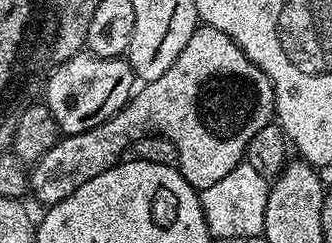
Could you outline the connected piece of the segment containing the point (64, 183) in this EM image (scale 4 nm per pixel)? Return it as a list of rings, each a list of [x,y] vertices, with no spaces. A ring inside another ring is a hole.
[[[201,24],[198,25],[197,31],[191,36],[191,40],[187,40],[187,48],[183,48],[183,52],[179,52],[179,60],[175,60],[175,64],[171,64],[171,68],[167,68],[167,72],[163,72],[163,76],[159,76],[159,80],[144,83],[144,85],[130,97],[128,104],[126,104],[115,117],[111,120],[107,120],[101,126],[87,128],[87,132],[66,134],[58,137],[57,143],[55,143],[40,160],[32,163],[31,173],[29,174],[29,188],[32,197],[35,196],[42,202],[42,207],[48,208],[55,204],[59,204],[59,200],[71,196],[71,192],[75,192],[75,188],[83,188],[83,184],[87,184],[87,180],[91,180],[91,176],[99,176],[99,172],[103,172],[107,168],[117,165],[119,159],[124,155],[121,153],[123,153],[132,142],[139,141],[144,134],[162,134],[162,136],[165,137],[175,149],[177,149],[177,159],[175,159],[177,169],[180,170],[182,176],[193,185],[194,190],[200,192],[211,187],[211,184],[218,183],[227,172],[231,172],[233,168],[241,164],[245,156],[247,144],[251,144],[251,136],[255,136],[255,132],[259,132],[259,128],[270,125],[270,123],[274,121],[274,118],[273,85],[268,76],[266,76],[266,74],[262,72],[239,47],[237,47],[235,40],[231,40],[231,36],[227,36],[215,28]]]

